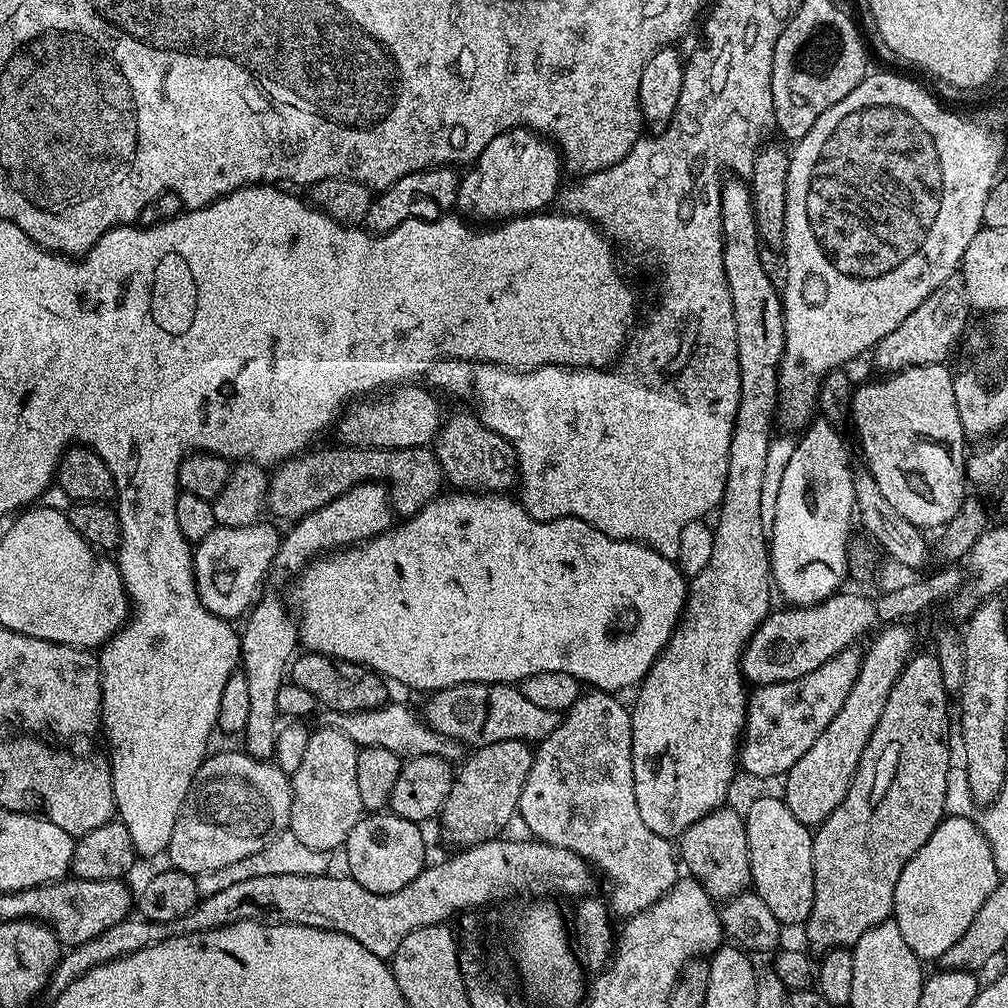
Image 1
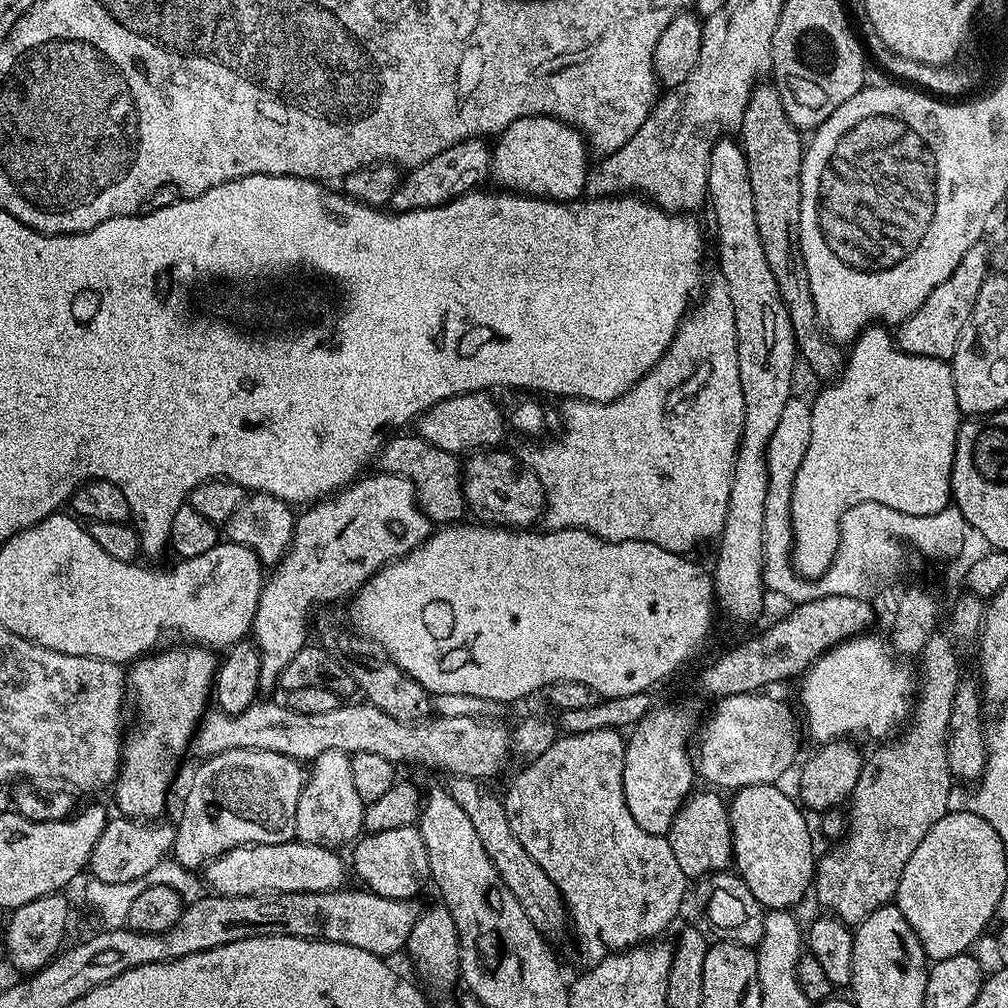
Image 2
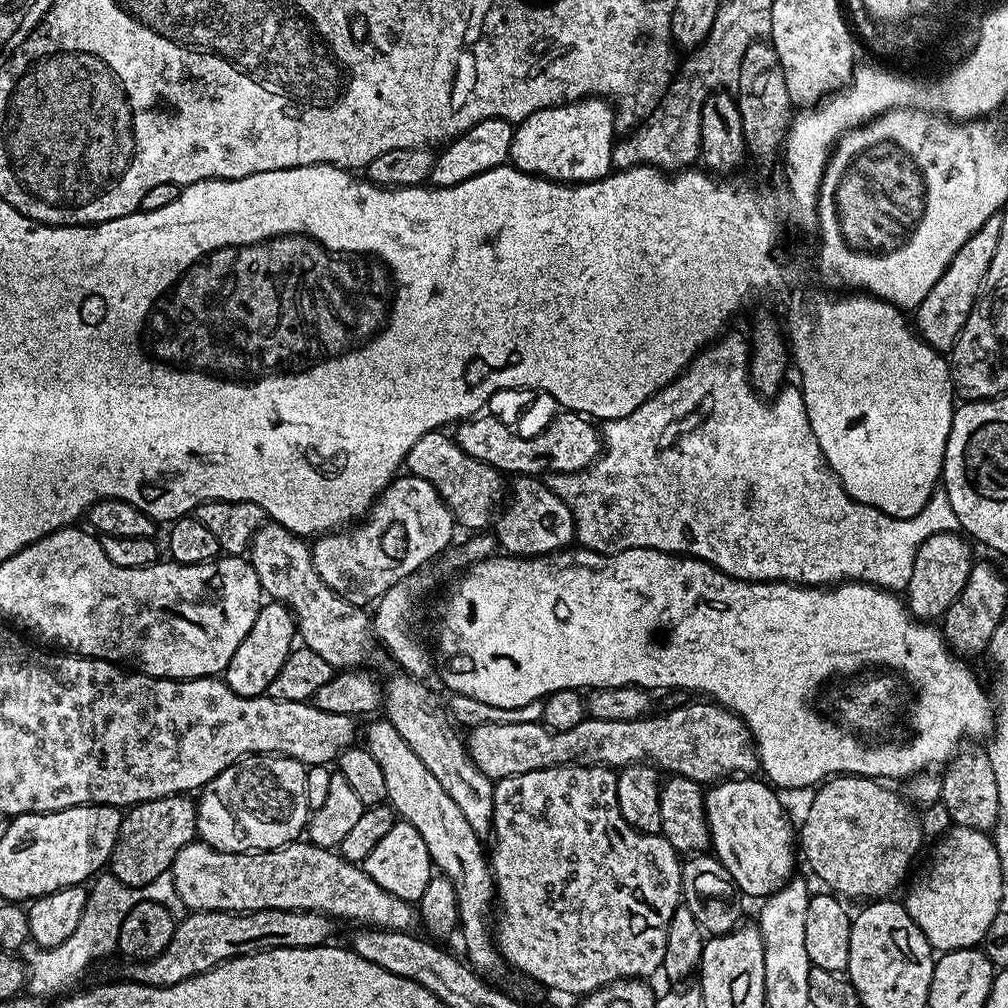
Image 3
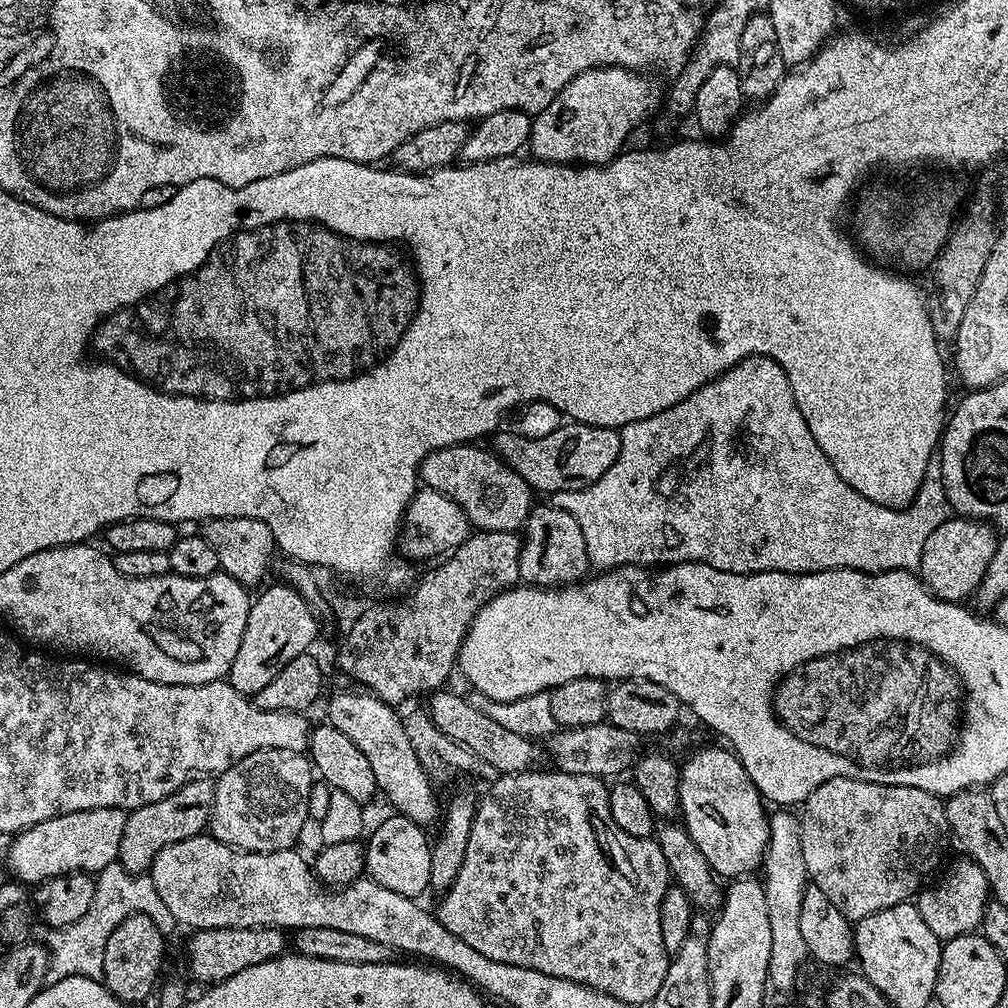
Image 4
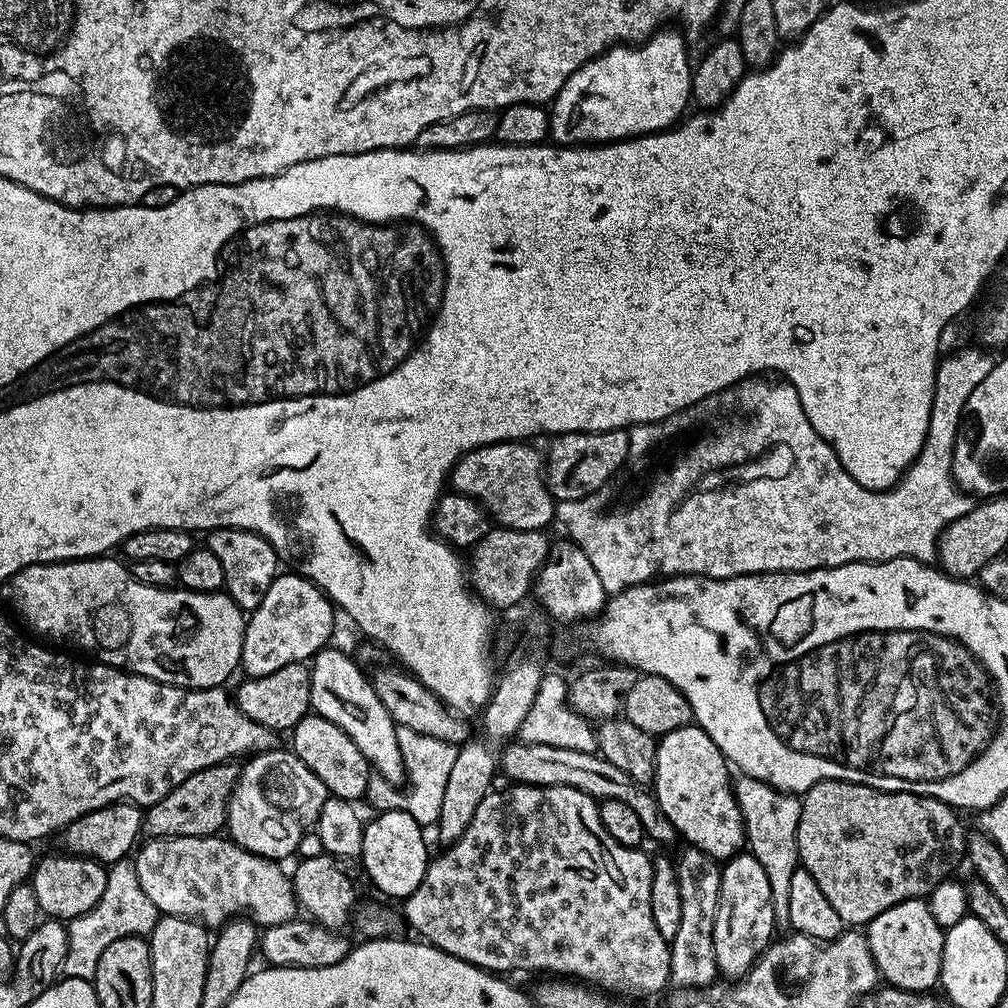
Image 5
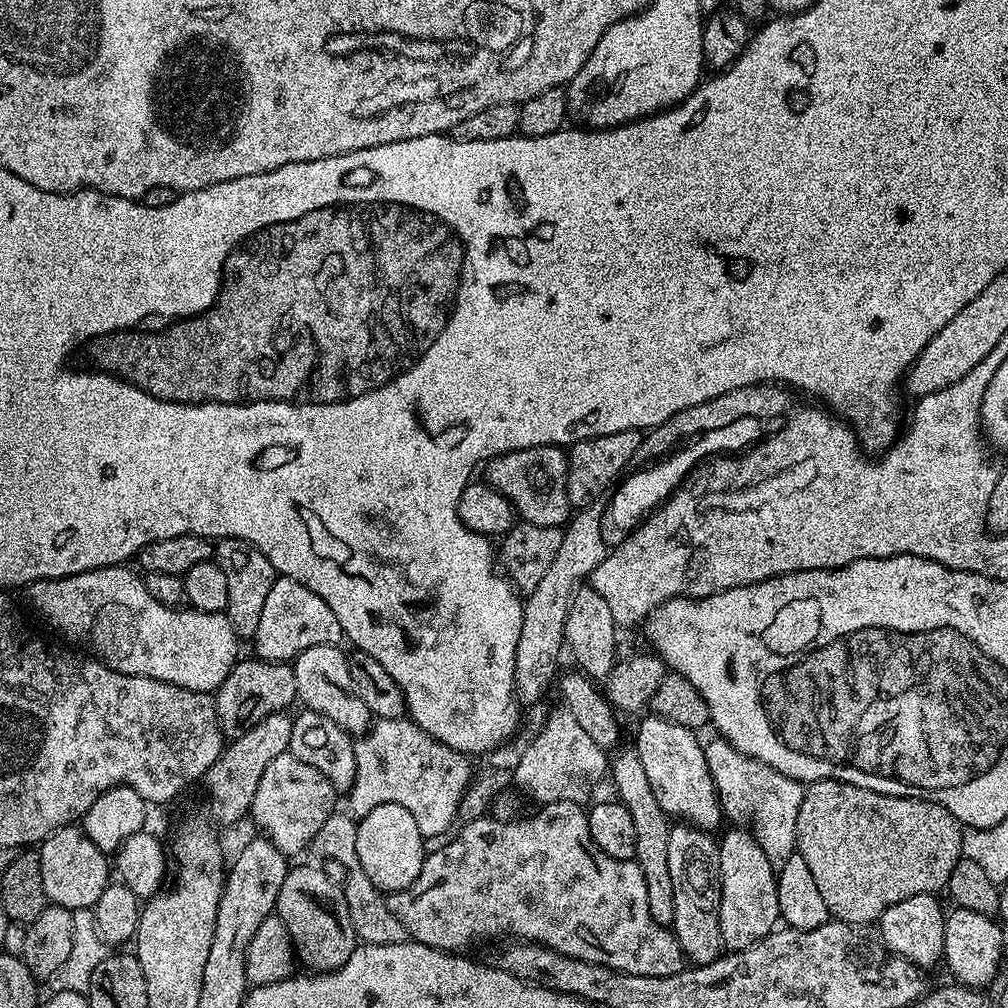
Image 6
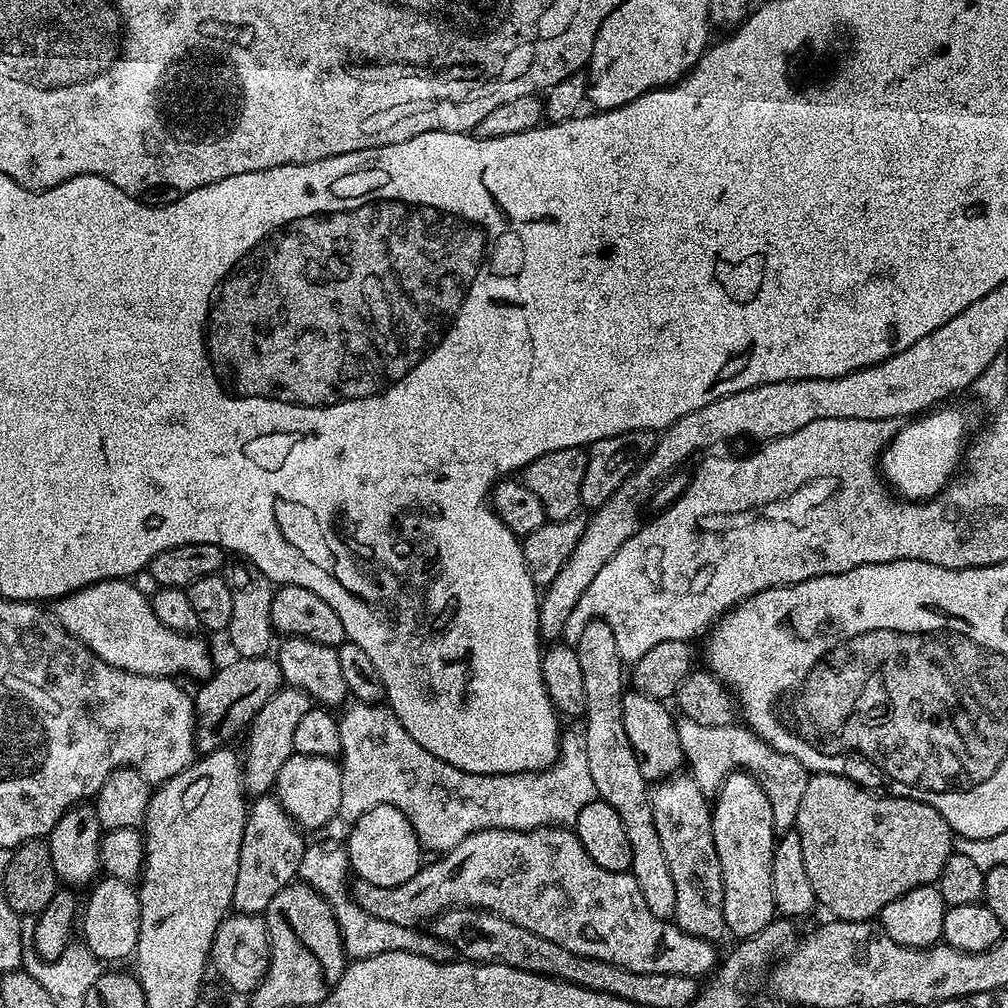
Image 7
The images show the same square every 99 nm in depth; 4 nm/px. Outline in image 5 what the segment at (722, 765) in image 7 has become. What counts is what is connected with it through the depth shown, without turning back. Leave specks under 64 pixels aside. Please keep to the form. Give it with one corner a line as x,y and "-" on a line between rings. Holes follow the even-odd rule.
743,774
735,777
734,791
744,819
747,851
754,858
758,858
762,870
766,870
777,925
787,925
790,910
790,878
794,878
794,870
800,864
798,818
802,814
801,797
790,792
780,792
773,784

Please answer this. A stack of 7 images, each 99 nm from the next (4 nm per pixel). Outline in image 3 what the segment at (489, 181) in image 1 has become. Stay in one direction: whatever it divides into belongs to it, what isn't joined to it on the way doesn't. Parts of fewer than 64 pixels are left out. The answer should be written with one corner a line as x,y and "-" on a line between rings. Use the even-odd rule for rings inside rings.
603,98
575,100
572,104
559,104
521,119
513,127
510,142
510,164
520,172
531,176
545,176
547,180
558,180
561,184
585,184
592,179
600,180
613,171
612,145
617,139
618,121
613,105

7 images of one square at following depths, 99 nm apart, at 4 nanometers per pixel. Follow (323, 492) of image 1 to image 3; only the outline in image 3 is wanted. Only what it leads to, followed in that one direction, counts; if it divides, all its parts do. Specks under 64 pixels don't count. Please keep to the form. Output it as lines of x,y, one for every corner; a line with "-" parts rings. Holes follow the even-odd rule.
444,430
422,434
422,438
418,438
414,446
410,446
406,468
411,475
426,478
426,482
430,482
434,490
438,490
442,502
461,529
487,529
484,527
493,523
506,496
506,484
500,481
503,480
501,473
486,462
478,462
478,458
470,458
470,454
459,448
455,439

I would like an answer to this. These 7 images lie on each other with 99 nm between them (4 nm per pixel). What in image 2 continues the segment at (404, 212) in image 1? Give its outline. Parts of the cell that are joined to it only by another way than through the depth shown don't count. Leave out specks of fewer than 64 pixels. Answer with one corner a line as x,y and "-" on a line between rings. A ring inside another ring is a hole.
484,138
463,140
442,154
434,154
430,162
422,162
416,168
403,173
398,190
394,190
390,208
393,212
409,212
423,208
437,208
459,196
473,191
479,180
488,180
492,171
492,148

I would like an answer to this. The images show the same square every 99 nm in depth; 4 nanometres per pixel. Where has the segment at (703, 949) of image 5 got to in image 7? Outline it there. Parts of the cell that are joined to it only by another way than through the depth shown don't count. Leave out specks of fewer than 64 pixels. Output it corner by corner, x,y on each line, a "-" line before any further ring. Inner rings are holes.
673,774
667,780
661,780
651,789
650,799
652,801
652,813
654,814
654,826
658,826
658,838
662,842
662,851
666,854
666,862
670,862
670,874
674,877
674,890
678,894
678,902
676,903
676,914
674,922
686,934
690,934
694,938
702,938
709,942
717,942
723,936
726,936
728,927
726,926
726,914
724,913
724,887
722,886
722,866
718,862
718,850
714,850
714,834
712,833
712,808
710,800
706,797
705,789
698,786
698,782
694,782
691,774

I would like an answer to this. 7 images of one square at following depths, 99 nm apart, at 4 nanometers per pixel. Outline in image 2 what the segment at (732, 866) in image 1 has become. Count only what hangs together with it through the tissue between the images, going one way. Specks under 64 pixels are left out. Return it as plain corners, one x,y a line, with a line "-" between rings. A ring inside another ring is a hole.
693,791
684,801
666,837
678,866
682,866
682,874
689,878
711,876
713,872
725,871
733,863
728,804
719,791
704,791
708,792

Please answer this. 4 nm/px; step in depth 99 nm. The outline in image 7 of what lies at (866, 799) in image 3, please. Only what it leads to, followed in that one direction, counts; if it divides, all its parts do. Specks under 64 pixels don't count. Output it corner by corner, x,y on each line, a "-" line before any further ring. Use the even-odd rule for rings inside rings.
829,772
809,775
794,831
802,838
802,858
814,886
817,905
832,912
828,914
837,920
872,920
894,898
902,898
902,894
915,888
936,884
942,866
946,866
946,858
954,851
954,833
944,812
934,810
926,802
907,800
904,795
877,794

